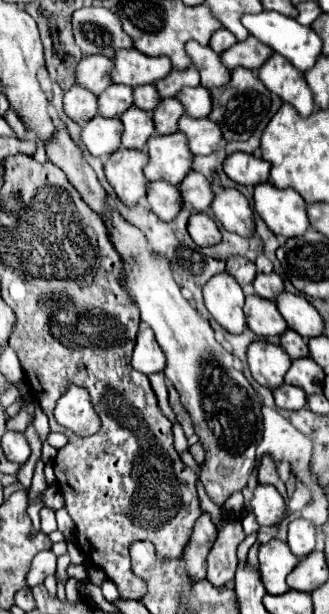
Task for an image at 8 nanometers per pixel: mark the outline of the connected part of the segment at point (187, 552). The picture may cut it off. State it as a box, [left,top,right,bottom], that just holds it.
[182,514,216,580]

